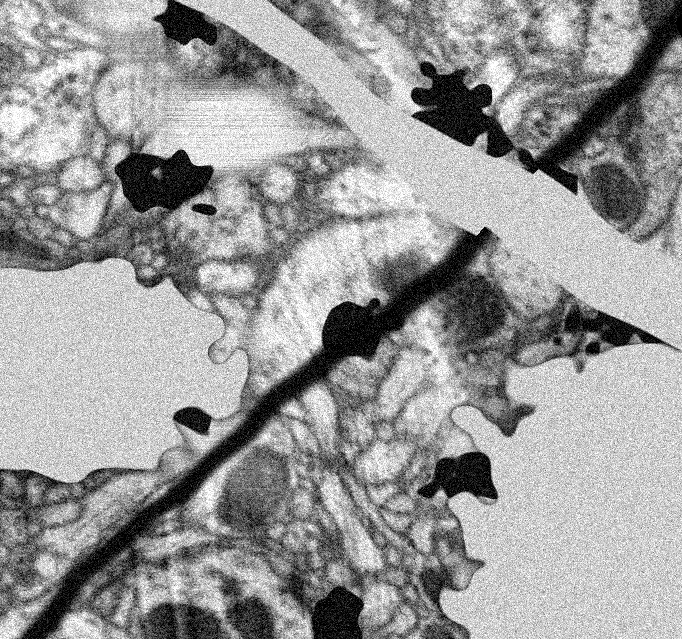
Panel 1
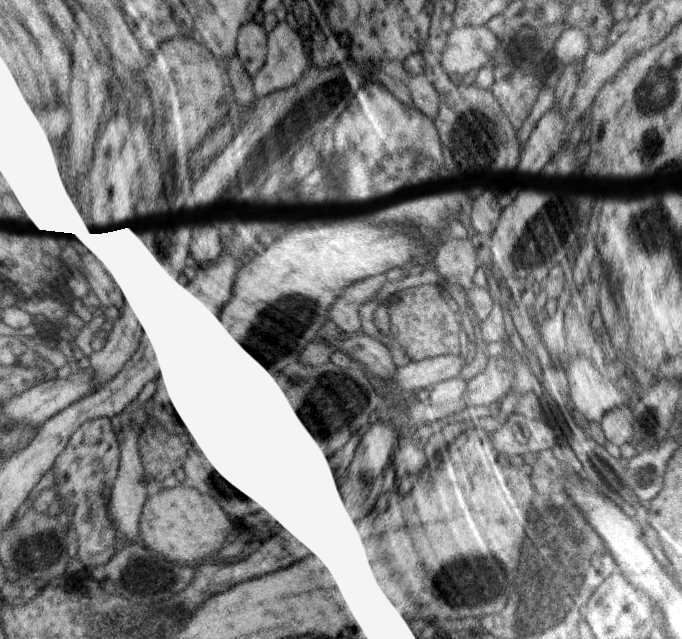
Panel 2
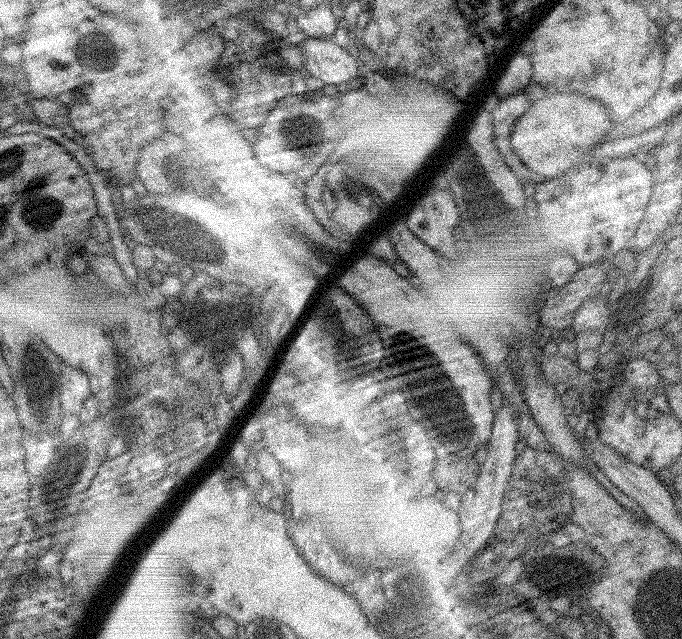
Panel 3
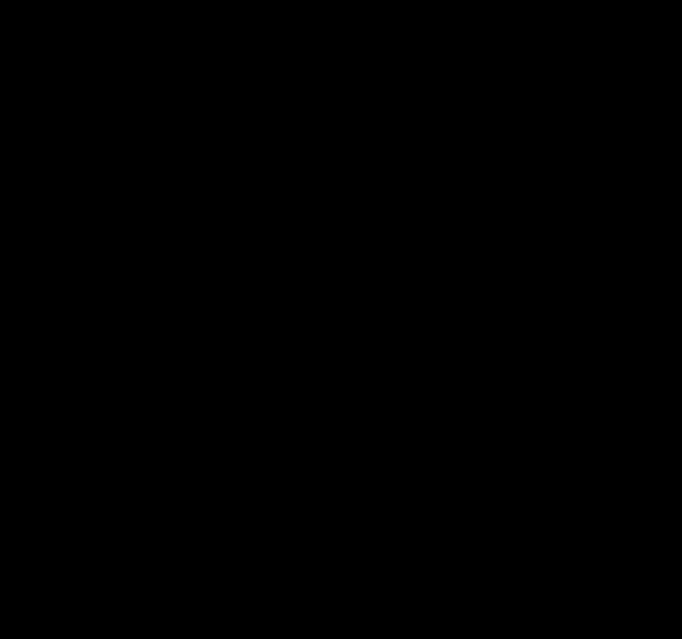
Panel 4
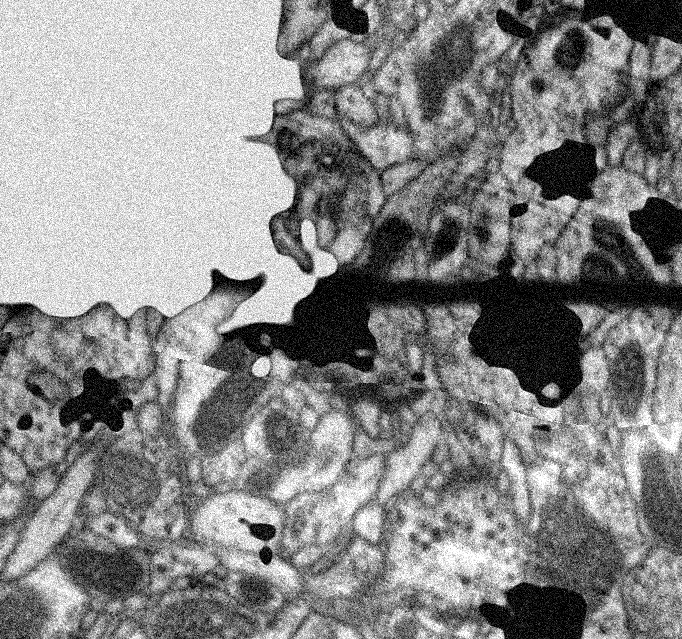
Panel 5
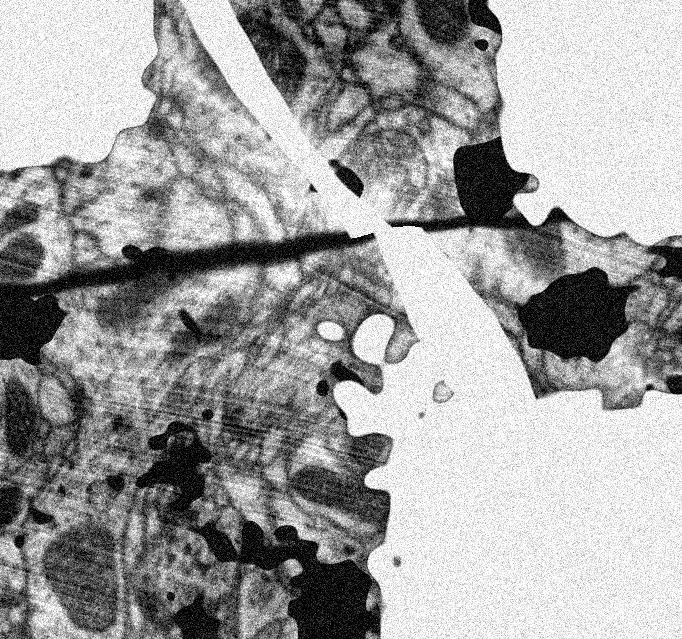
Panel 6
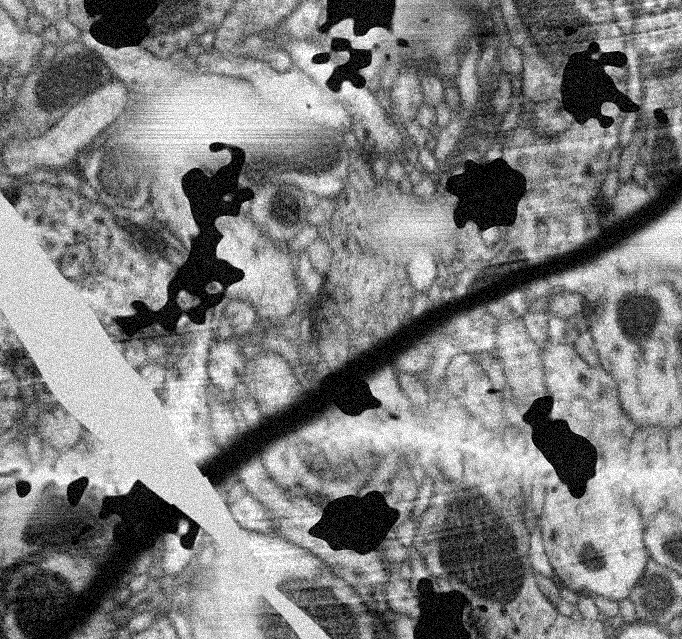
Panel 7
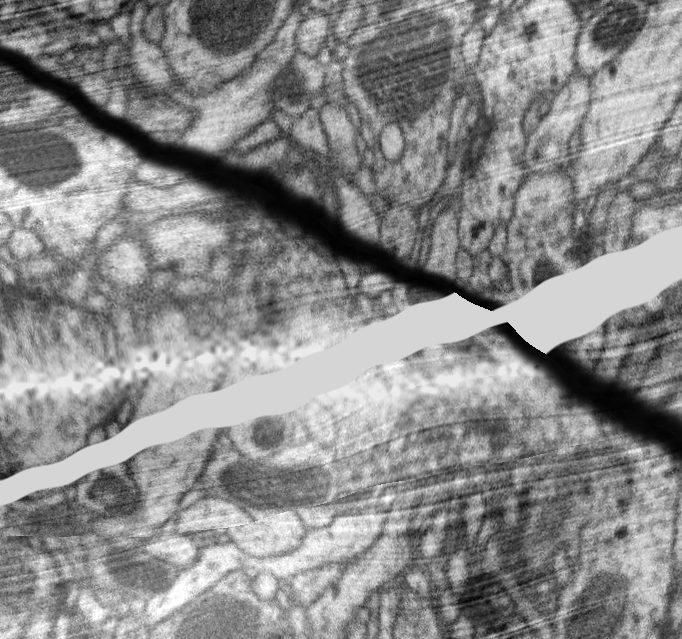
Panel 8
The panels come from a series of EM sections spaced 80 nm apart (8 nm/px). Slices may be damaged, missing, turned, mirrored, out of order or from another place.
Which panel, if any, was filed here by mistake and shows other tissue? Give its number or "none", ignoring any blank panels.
none

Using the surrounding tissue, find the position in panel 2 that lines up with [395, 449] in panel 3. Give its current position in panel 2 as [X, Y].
[308, 387]

